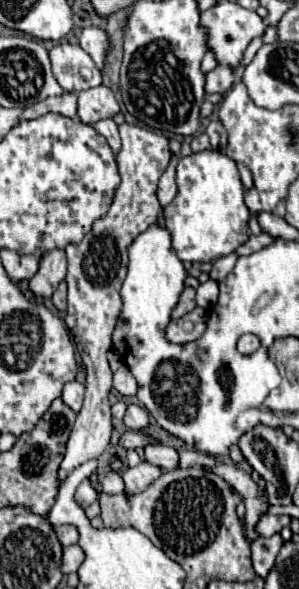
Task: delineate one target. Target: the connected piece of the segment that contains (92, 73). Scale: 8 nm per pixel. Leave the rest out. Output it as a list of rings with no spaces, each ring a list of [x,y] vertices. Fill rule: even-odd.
[[[67,41],[57,43],[49,51],[49,57],[53,65],[53,75],[65,91],[79,93],[101,85],[101,71],[97,69],[89,53],[85,53],[79,45]]]

